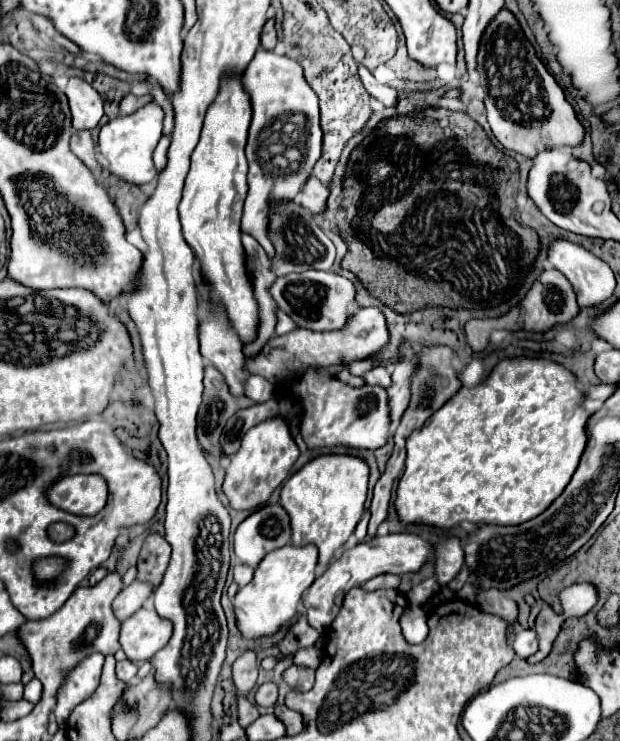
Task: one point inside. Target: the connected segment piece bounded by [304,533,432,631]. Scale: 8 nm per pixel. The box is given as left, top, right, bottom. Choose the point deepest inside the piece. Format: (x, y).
(399, 553)

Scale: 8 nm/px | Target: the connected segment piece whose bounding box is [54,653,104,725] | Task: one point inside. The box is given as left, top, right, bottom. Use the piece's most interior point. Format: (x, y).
(81, 683)

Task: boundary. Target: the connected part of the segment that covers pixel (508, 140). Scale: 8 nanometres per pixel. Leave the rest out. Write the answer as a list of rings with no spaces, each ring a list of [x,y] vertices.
[[[502,9],[488,25],[480,41],[478,73],[484,87],[484,105],[494,137],[508,151],[534,159],[540,149],[578,147],[584,141],[584,127],[574,107],[566,101],[562,87],[536,57],[534,47],[524,37],[516,17]]]

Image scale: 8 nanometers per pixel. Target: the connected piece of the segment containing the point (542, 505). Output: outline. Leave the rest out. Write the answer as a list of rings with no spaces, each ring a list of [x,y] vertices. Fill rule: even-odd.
[[[512,357],[512,359],[502,359],[492,373],[476,387],[468,389],[462,387],[456,397],[452,397],[442,409],[438,409],[426,423],[424,427],[416,429],[408,441],[406,441],[406,449],[408,449],[408,457],[406,457],[406,471],[398,483],[398,495],[396,495],[396,511],[400,515],[402,523],[428,523],[434,527],[454,527],[460,521],[472,521],[476,525],[480,523],[492,523],[492,525],[520,525],[524,521],[530,521],[532,517],[540,515],[556,497],[558,493],[564,491],[564,487],[568,485],[570,477],[574,475],[580,455],[584,451],[586,445],[586,421],[590,417],[590,411],[584,409],[582,401],[584,401],[586,393],[582,389],[582,385],[578,383],[576,375],[570,373],[568,369],[564,369],[562,365],[550,361],[550,359],[542,359],[542,357]]]

